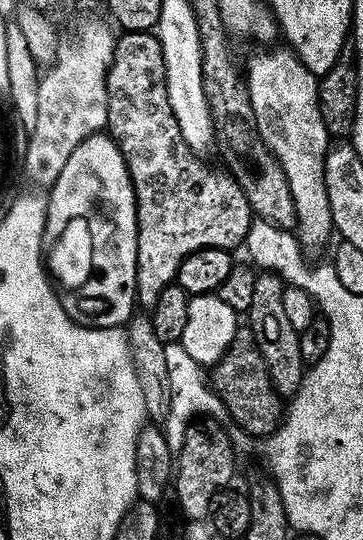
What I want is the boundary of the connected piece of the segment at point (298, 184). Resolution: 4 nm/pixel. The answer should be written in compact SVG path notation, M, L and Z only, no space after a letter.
M266 46L263 52L258 52L250 60L250 65L245 65L244 74L246 81L246 88L250 92L250 101L252 102L252 110L256 118L256 126L260 138L264 138L264 142L268 146L268 150L272 150L272 154L276 158L276 162L280 162L280 166L284 170L284 178L288 178L288 190L292 190L292 202L296 206L296 235L298 243L302 245L303 249L318 252L326 243L331 243L330 236L335 235L334 223L332 222L332 206L328 206L328 186L324 186L324 162L326 161L326 154L332 146L332 137L330 131L324 126L322 115L320 114L320 106L318 105L318 82L319 77L312 74L312 70L308 70L308 66L304 66L304 62L300 62L300 58L288 46L281 46L282 48L270 48L274 46Z

